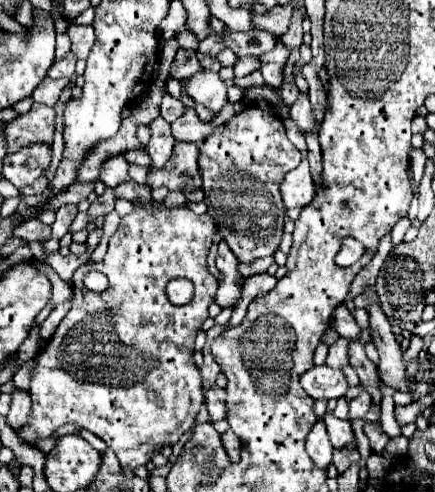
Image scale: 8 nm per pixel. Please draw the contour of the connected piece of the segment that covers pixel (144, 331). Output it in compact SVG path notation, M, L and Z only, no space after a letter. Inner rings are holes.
M140 201L134 203L134 211L128 213L126 217L122 217L120 221L120 227L118 231L110 237L108 241L108 251L104 255L102 261L96 261L96 263L86 263L82 267L78 267L74 271L74 279L72 279L72 285L74 285L74 299L72 299L72 309L66 313L66 317L60 321L56 333L52 335L50 341L46 341L46 345L38 351L38 355L34 357L34 373L30 377L30 397L34 397L34 403L32 403L32 425L26 425L24 431L20 431L18 435L32 443L34 439L38 437L50 437L52 431L64 423L74 423L78 427L84 427L88 431L92 431L94 435L98 435L118 457L122 469L136 469L140 465L146 465L154 453L158 453L164 445L174 445L184 431L188 431L192 425L194 425L194 419L196 419L196 413L200 411L202 407L202 385L200 385L200 371L198 367L194 365L194 337L198 335L198 331L202 329L202 323L208 319L208 305L214 301L214 289L216 289L216 277L210 275L206 271L206 257L208 257L208 251L212 247L212 237L216 233L216 225L214 225L214 219L204 213L204 215L196 215L192 213L188 207L166 207L164 203L156 203L156 207L152 211L148 211ZM90 269L96 269L100 273L104 273L108 277L108 289L102 291L102 293L94 293L94 291L88 291L82 283L84 275L90 271ZM174 277L186 277L186 279L196 279L196 285L194 285L194 297L190 303L182 305L182 307L174 307L164 289L166 289L166 283Z

